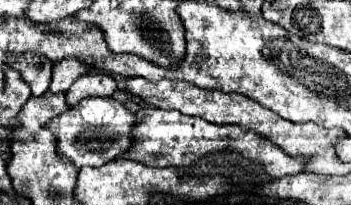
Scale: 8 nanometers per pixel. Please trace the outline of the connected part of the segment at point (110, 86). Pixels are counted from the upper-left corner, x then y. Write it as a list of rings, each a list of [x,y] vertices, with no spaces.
[[[87,72],[75,80],[75,84],[67,90],[67,106],[75,106],[87,96],[111,96],[117,84],[109,74],[103,72]]]

